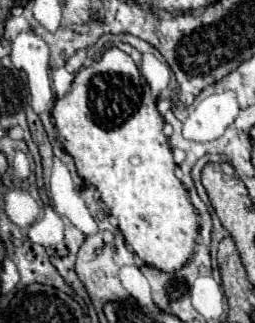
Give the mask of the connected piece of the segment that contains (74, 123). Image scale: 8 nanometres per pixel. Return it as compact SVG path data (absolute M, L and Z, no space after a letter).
M117 47L107 49L99 61L77 71L71 91L57 99L51 115L55 119L63 149L75 159L79 177L97 187L101 201L109 207L109 213L117 217L119 229L133 251L147 265L153 265L161 271L173 273L181 269L193 255L199 219L195 207L189 201L187 189L175 175L177 165L173 161L169 139L163 133L165 119L161 117L157 103L151 97L149 83L139 73L133 59Z

